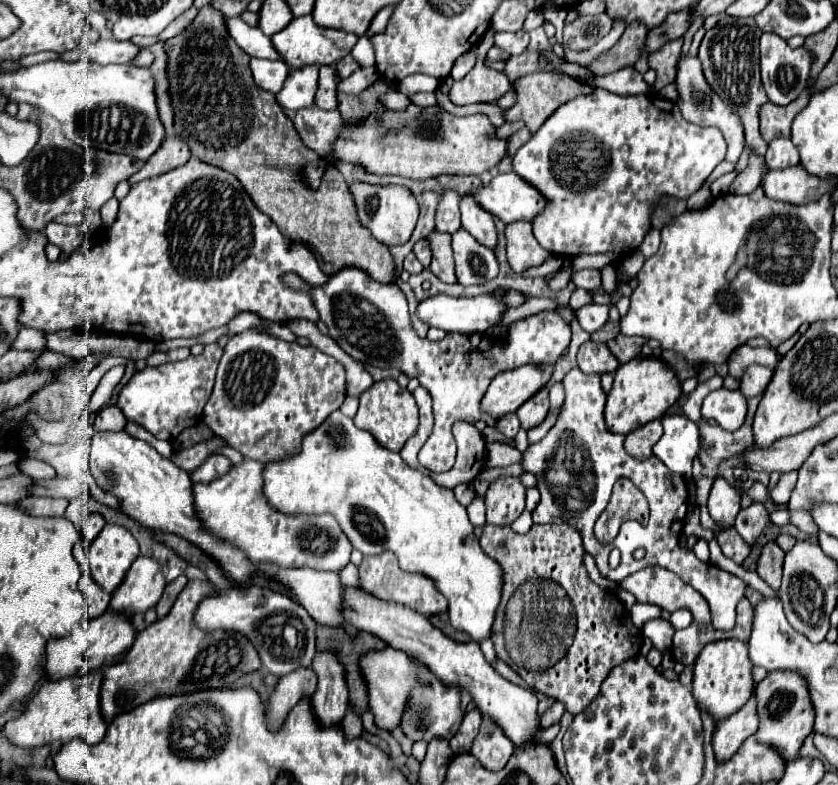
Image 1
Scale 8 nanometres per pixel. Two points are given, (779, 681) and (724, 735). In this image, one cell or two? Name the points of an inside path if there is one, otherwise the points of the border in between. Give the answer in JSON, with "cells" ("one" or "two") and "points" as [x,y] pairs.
{"cells":"two","points":[[752,697],[755,699],[756,711],[759,717],[758,730],[757,732],[755,732],[754,737]]}

